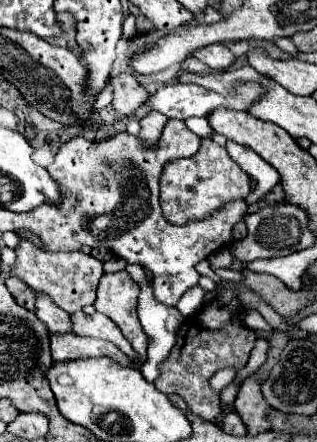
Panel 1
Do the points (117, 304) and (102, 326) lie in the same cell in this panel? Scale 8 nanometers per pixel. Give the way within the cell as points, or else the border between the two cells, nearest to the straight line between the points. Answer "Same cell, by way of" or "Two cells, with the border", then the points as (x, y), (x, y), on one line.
Two cells, with the border (97, 312), (112, 319), (122, 330), (124, 337), (128, 339), (132, 347), (138, 352), (139, 358), (135, 358), (135, 360)

